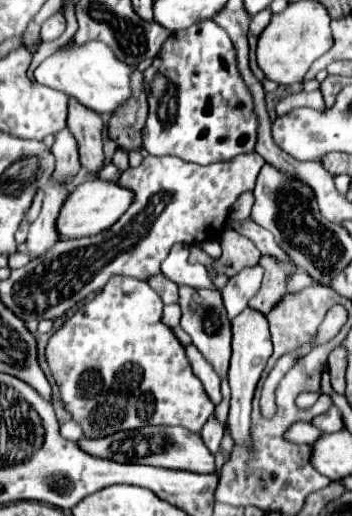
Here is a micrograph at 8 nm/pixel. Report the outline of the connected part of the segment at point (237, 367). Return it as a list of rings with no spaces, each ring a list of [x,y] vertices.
[[[247,308],[233,320],[233,356],[231,356],[231,368],[229,368],[229,386],[231,386],[231,410],[229,410],[229,428],[235,444],[249,444],[249,414],[251,414],[251,400],[255,386],[261,378],[261,372],[273,354],[273,344],[269,336],[267,318],[261,312],[255,312]]]

